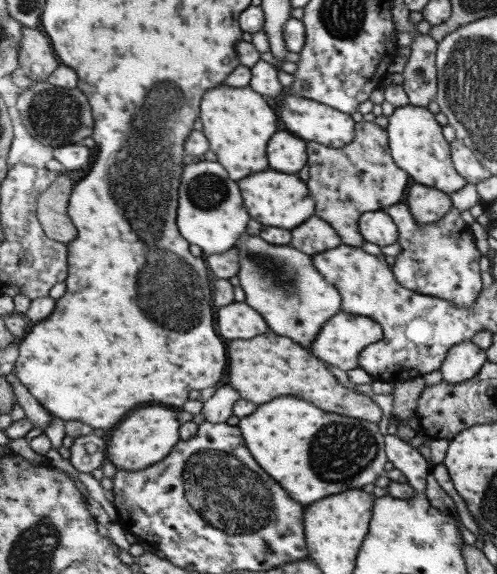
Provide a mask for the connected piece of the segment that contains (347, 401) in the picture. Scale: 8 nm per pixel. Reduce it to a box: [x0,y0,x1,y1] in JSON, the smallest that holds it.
[226,334,383,423]

